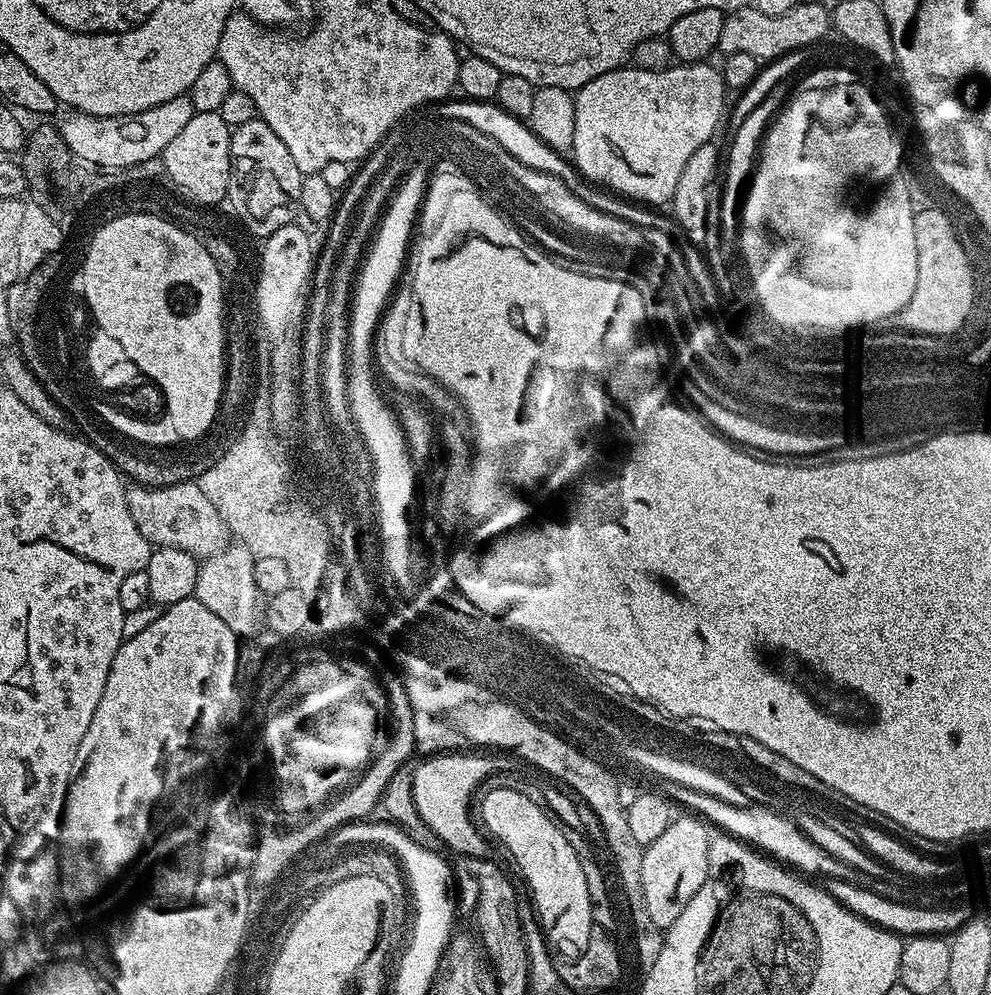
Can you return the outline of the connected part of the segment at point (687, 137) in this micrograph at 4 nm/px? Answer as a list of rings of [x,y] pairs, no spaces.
[[[701,62],[698,64],[677,63],[671,68],[664,69],[663,72],[654,70],[638,70],[631,66],[615,68],[606,74],[598,74],[586,86],[575,89],[574,92],[574,146],[570,156],[574,161],[574,167],[581,176],[592,181],[594,184],[601,185],[621,197],[627,198],[633,202],[639,202],[644,206],[660,206],[656,204],[667,205],[672,199],[674,189],[678,186],[678,178],[682,170],[686,167],[686,162],[690,162],[690,157],[694,155],[694,150],[698,146],[709,143],[713,139],[712,135],[716,132],[716,127],[720,124],[720,119],[724,116],[724,94],[726,87],[723,80],[723,74],[719,67],[711,68],[711,63]]]

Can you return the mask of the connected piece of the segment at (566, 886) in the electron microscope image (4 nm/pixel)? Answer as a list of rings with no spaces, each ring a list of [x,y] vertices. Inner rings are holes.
[[[492,788],[480,804],[479,819],[482,824],[484,819],[487,835],[493,841],[496,839],[520,867],[532,891],[534,915],[540,921],[549,949],[557,957],[571,962],[579,958],[582,950],[586,950],[586,942],[594,937],[590,891],[570,842],[562,838],[560,824],[537,804],[516,788]]]

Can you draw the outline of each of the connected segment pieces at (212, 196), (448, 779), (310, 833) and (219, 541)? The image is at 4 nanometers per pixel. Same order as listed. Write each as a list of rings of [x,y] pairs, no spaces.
[[[198,112],[164,148],[162,159],[165,170],[178,186],[195,192],[200,201],[217,201],[220,195],[226,193],[227,167],[232,163],[231,137],[232,129],[222,122],[219,112]]]
[[[425,759],[417,768],[414,768],[412,772],[413,798],[418,814],[422,814],[426,826],[430,826],[430,830],[436,835],[436,840],[439,841],[439,843],[444,843],[450,851],[457,852],[460,856],[484,858],[489,855],[489,841],[486,839],[485,833],[478,827],[474,816],[474,821],[472,821],[472,816],[468,813],[468,807],[472,804],[472,791],[474,791],[484,779],[489,779],[489,776],[490,773],[486,762],[480,760],[436,760],[435,762],[430,762]]]
[[[395,671],[392,672],[382,676],[383,691],[386,693],[386,704],[389,709],[392,707],[392,720],[396,723],[392,728],[392,737],[389,738],[388,745],[381,752],[379,749],[375,753],[374,759],[363,769],[362,775],[364,777],[353,788],[345,787],[339,793],[340,805],[336,805],[336,808],[328,813],[318,814],[318,819],[316,819],[315,824],[312,824],[312,828],[304,828],[304,832],[296,832],[296,836],[288,836],[288,840],[280,840],[280,848],[276,848],[276,853],[274,854],[272,851],[264,852],[264,844],[260,844],[259,860],[256,860],[256,880],[272,880],[276,873],[280,872],[282,864],[286,862],[286,858],[291,857],[293,853],[297,853],[299,849],[304,848],[308,841],[314,839],[323,841],[329,833],[333,833],[345,824],[363,821],[365,818],[373,815],[371,812],[375,808],[377,811],[381,807],[384,791],[386,786],[390,785],[391,778],[407,765],[406,762],[411,758],[412,751],[415,753],[418,748],[414,710],[410,706],[408,691],[403,679]]]
[[[132,484],[124,497],[130,506],[130,518],[134,518],[134,526],[138,526],[149,544],[176,548],[197,558],[214,556],[225,548],[220,520],[216,520],[212,504],[208,504],[208,500],[204,500],[196,488],[180,488],[177,484],[165,488],[144,488],[140,484]]]

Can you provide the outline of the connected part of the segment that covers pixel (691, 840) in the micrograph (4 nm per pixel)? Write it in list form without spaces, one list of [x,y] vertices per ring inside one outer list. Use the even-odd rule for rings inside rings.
[[[677,815],[672,824],[666,826],[666,830],[662,830],[662,834],[644,848],[642,858],[644,908],[650,914],[650,922],[654,922],[654,926],[662,930],[667,930],[671,924],[678,922],[678,914],[686,910],[690,898],[694,898],[694,894],[698,894],[698,890],[702,890],[702,886],[708,880],[709,825],[695,815],[687,815]]]

